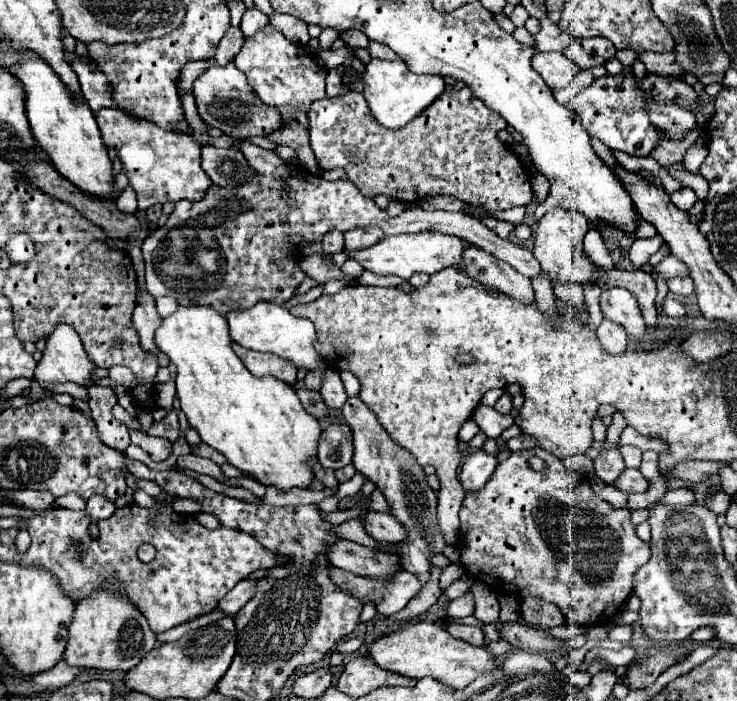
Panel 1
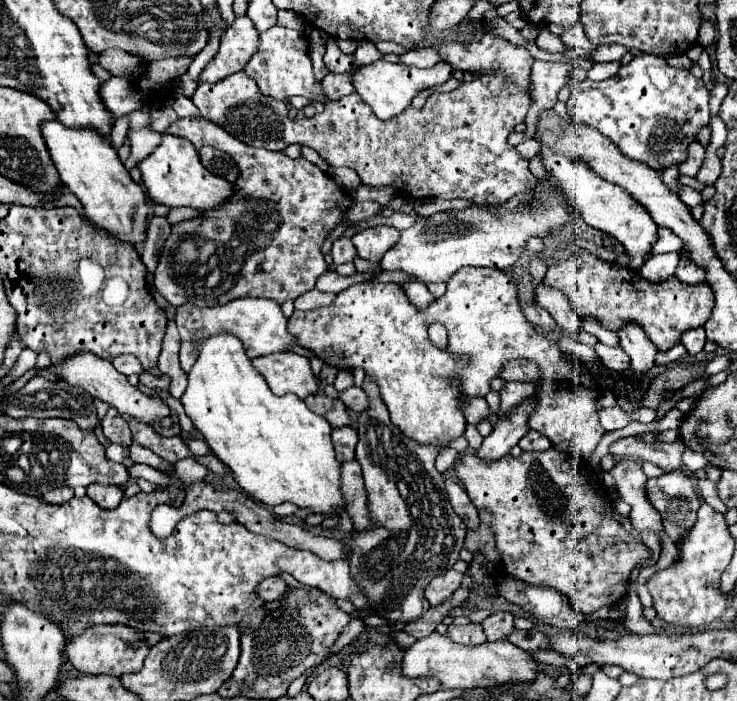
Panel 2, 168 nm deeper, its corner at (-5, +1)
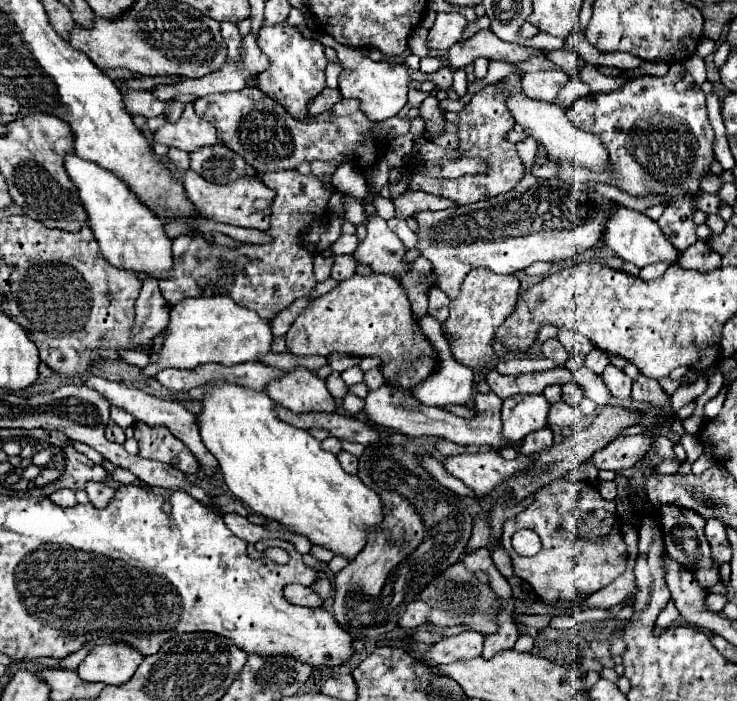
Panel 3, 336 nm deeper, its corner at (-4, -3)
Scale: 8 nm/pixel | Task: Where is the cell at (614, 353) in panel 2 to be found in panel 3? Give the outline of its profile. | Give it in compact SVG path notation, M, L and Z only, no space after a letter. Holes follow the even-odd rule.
M608 365L602 373L602 379L604 383L608 385L608 389L612 391L614 397L620 397L620 399L630 399L630 387L632 387L632 379L616 365Z

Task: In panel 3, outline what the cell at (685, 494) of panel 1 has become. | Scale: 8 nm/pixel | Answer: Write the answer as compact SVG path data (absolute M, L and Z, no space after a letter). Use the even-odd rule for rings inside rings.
M662 505L660 507L660 519L662 519L662 529L664 529L664 543L666 543L666 553L676 559L680 565L690 565L696 569L696 581L704 587L710 589L712 585L718 583L718 567L712 567L710 561L710 547L704 537L704 523L706 519L700 517L694 511L682 509L678 505Z

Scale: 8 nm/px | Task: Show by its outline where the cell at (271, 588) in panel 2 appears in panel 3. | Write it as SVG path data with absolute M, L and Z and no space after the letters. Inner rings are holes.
M286 585L284 597L292 605L302 605L302 607L320 607L322 605L320 597L310 587L304 587L304 585Z

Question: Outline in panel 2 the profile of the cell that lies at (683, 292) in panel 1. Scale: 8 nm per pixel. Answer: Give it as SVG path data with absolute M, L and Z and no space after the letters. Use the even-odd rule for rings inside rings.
M681 251L681 259L679 259L679 265L677 265L677 271L675 275L687 283L687 285L697 285L697 283L703 283L705 281L705 269L703 267L697 267L697 263L693 263L685 251Z

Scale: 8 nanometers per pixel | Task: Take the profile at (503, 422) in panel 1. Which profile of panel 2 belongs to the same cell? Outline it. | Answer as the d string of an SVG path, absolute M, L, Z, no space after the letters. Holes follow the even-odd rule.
M461 395L461 411L463 411L467 423L471 423L471 425L477 425L481 419L487 419L491 415L485 397L465 397L465 395Z

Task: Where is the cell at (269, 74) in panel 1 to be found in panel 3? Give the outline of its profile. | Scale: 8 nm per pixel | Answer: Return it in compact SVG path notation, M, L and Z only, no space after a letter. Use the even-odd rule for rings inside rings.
M274 25L274 27L262 27L258 33L260 49L268 55L270 67L254 77L256 87L266 93L270 99L278 101L282 107L288 109L288 113L296 119L304 119L308 115L306 101L310 97L316 97L324 87L324 67L328 59L324 57L322 43L302 37L294 27L290 25Z

